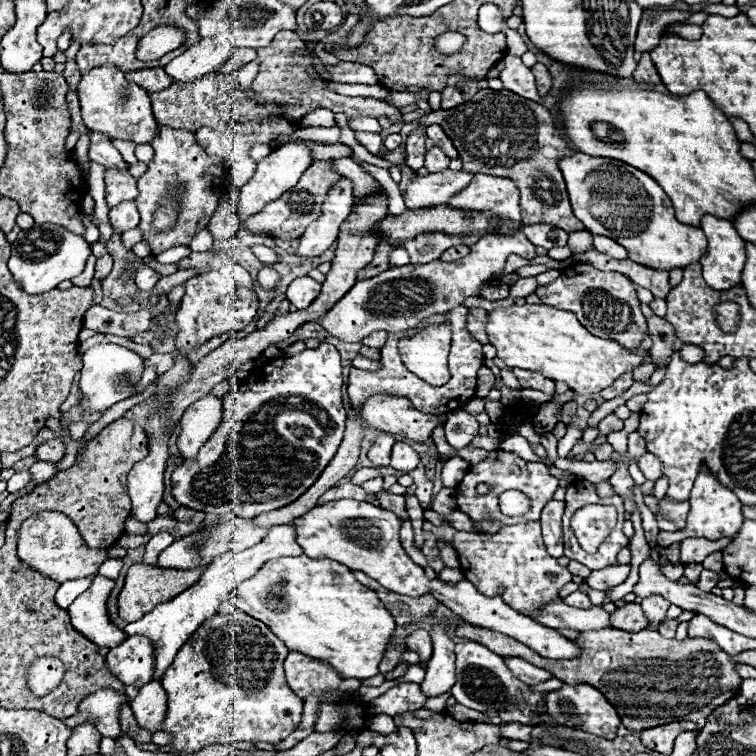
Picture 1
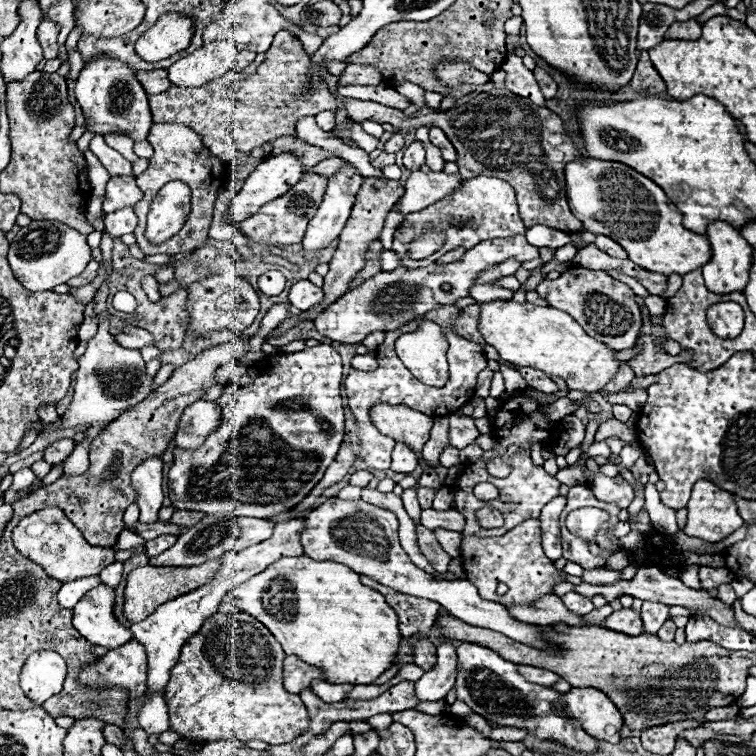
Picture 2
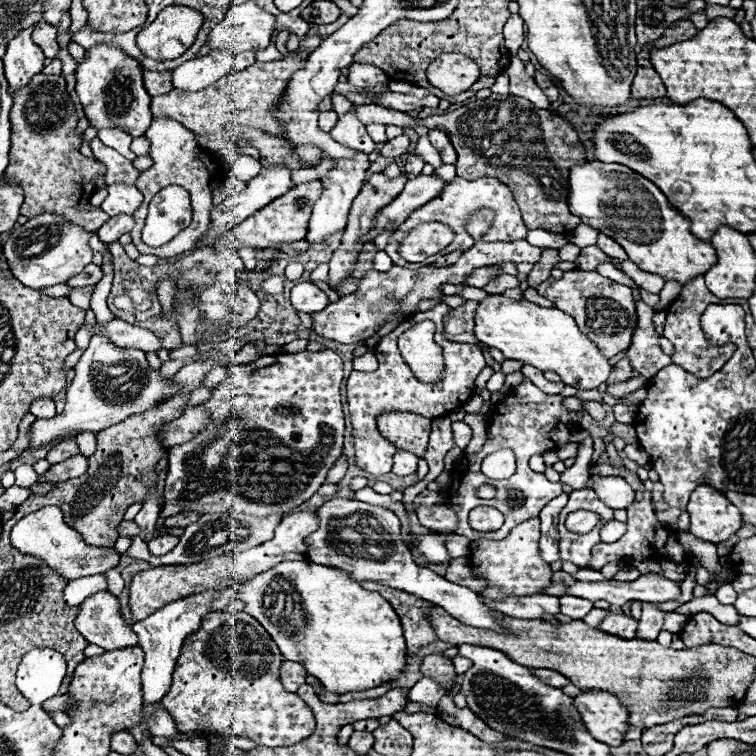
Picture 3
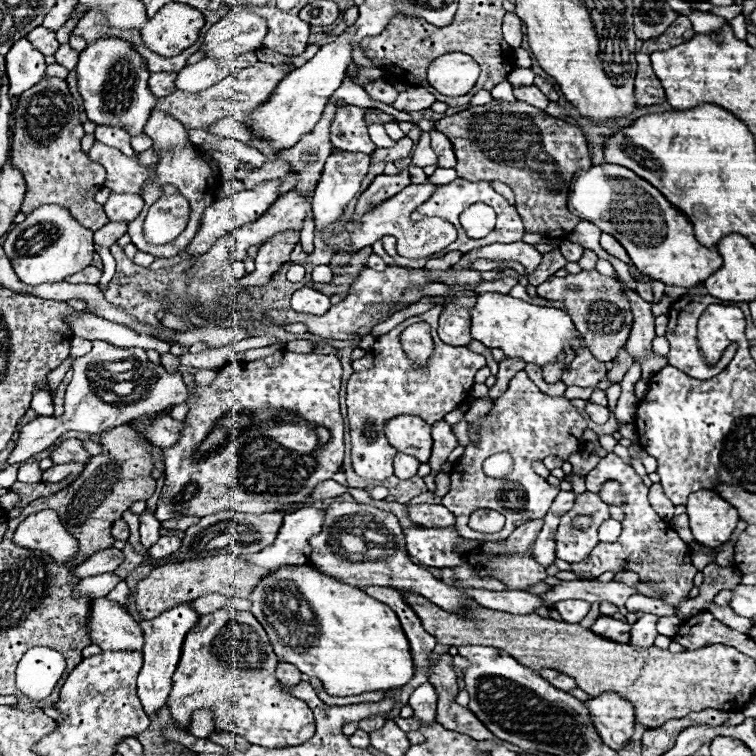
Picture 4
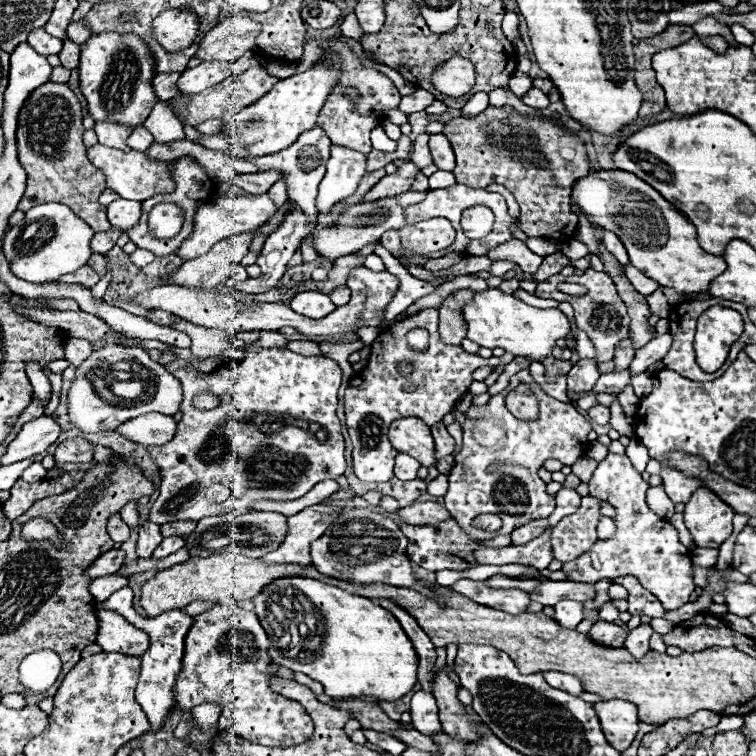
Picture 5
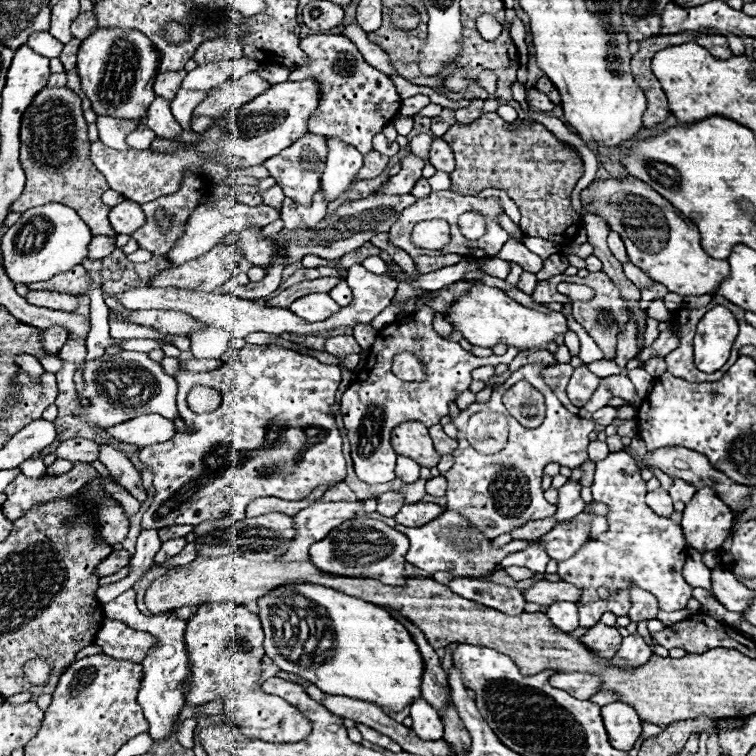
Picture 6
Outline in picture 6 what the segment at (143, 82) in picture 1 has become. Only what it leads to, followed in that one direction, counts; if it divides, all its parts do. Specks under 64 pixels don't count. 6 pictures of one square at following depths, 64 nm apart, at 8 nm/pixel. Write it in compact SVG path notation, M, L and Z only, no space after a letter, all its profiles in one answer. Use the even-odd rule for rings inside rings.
M186 70L158 74L156 82L154 82L154 92L158 96L164 96L166 100L172 100L176 96L176 92L180 90L180 84L182 84L184 78L186 78Z

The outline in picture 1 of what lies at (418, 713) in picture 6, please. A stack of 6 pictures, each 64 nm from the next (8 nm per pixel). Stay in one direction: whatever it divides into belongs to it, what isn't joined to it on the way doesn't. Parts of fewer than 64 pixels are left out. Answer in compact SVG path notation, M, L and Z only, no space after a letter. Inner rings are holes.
M442 620L432 630L432 644L434 654L426 666L426 678L422 680L420 688L424 696L434 698L440 694L450 692L454 686L454 642L450 628L450 620Z

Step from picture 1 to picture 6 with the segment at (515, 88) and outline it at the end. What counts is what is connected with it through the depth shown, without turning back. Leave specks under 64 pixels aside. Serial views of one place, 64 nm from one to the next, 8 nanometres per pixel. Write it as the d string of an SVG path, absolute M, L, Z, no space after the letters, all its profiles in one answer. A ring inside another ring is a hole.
M530 88L530 90L528 90L528 104L530 104L532 108L540 110L540 112L552 112L552 110L556 108L556 106L548 100L548 96L542 94L542 92L538 92L536 88Z

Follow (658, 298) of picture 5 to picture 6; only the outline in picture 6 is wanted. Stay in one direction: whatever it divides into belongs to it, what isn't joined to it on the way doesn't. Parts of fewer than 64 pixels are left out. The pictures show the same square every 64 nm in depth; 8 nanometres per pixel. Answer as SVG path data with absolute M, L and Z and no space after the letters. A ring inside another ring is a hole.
M654 300L654 302L650 304L650 308L646 310L646 314L648 314L650 318L658 320L658 322L666 322L668 316L670 316L670 312L664 308L664 300Z

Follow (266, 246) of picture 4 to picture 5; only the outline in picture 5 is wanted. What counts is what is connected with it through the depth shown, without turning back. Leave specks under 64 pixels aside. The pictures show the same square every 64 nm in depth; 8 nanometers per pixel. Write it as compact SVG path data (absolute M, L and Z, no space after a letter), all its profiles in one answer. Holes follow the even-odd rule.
M292 208L284 216L280 228L274 230L266 238L264 250L256 260L256 264L262 268L262 276L238 282L238 284L234 284L234 288L242 290L246 294L264 294L264 292L276 288L280 278L284 276L284 268L290 262L290 258L294 256L300 240L310 230L314 230L316 224L318 224L318 218L314 218L310 222L302 210Z

